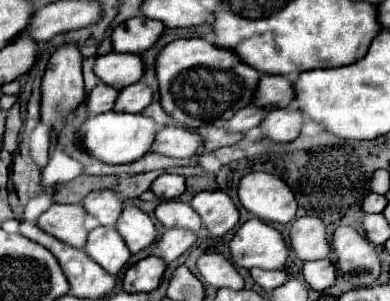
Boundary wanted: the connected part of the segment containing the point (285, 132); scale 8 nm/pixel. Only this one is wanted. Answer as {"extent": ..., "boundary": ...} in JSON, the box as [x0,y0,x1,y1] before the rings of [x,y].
{"extent":[260,105,304,141],"boundary":[[[290,105],[284,109],[272,109],[264,117],[260,127],[272,141],[294,141],[302,131],[302,123],[304,123],[302,111]]]}

